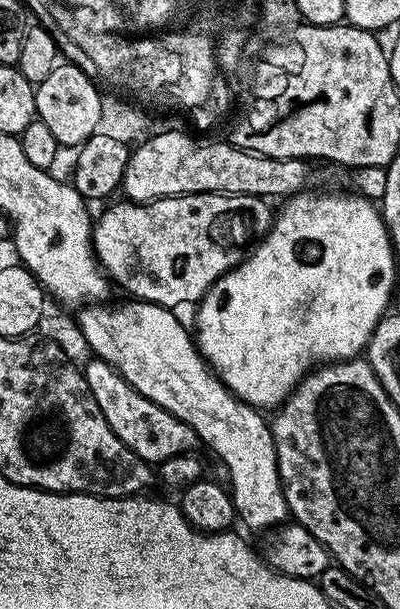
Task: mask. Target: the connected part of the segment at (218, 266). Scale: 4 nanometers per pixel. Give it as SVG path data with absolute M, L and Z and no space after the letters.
M216 191L200 193L199 195L173 195L167 199L152 199L149 203L132 203L121 201L122 203L111 202L106 212L102 216L95 218L92 223L92 238L94 241L94 254L98 256L99 264L111 280L114 279L127 291L127 296L143 303L155 303L161 307L178 309L181 303L197 304L202 296L206 294L220 276L226 275L233 267L239 267L250 254L252 248L257 244L259 239L263 239L270 232L272 222L272 207L270 207L265 198L261 195L224 195Z

